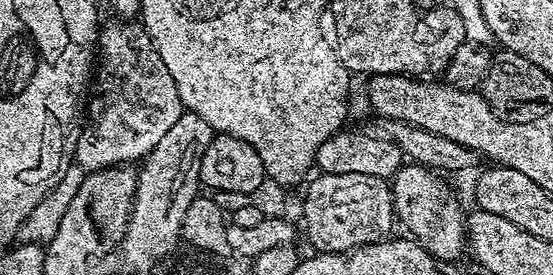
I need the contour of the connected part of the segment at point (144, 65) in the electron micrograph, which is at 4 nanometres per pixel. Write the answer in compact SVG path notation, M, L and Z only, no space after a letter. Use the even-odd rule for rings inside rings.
M113 18L106 28L104 25L100 29L97 47L99 63L95 68L95 94L87 100L87 115L83 120L75 157L77 165L85 169L86 173L98 172L104 168L133 166L144 161L149 152L159 146L159 142L167 135L167 130L179 122L183 111L179 90L175 90L175 78L167 74L167 66L163 66L163 58L159 58L159 50L155 50L144 24L130 22L125 18Z

